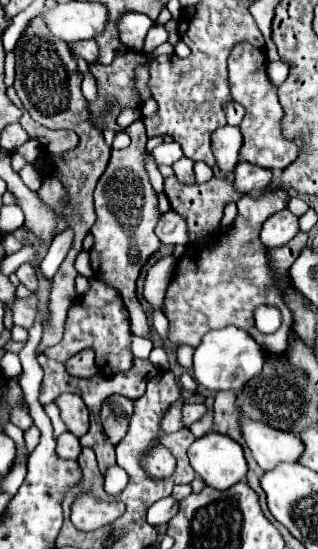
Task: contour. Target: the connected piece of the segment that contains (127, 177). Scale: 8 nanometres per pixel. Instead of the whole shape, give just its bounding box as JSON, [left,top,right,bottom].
[89,119,161,339]

